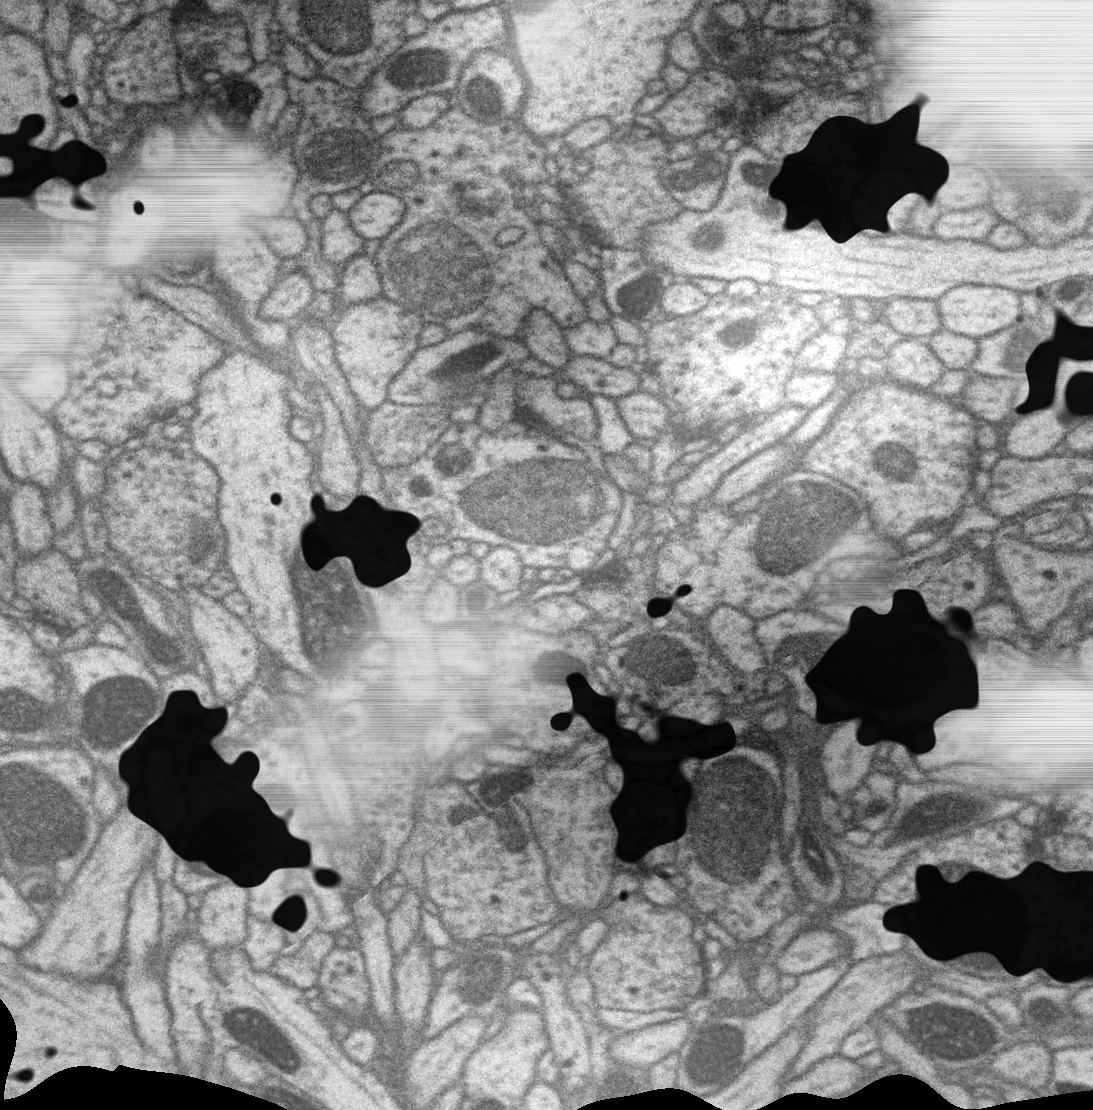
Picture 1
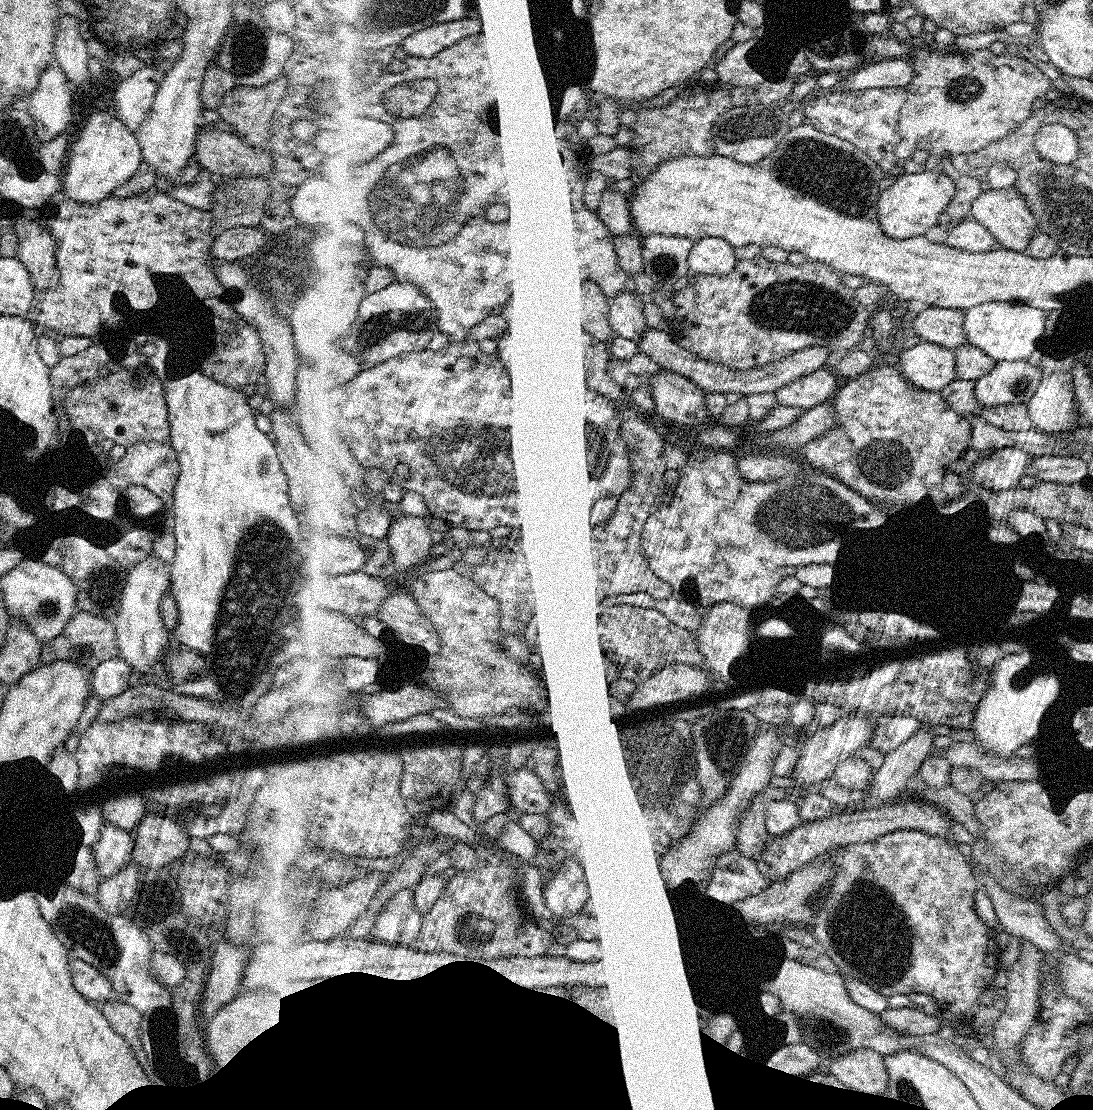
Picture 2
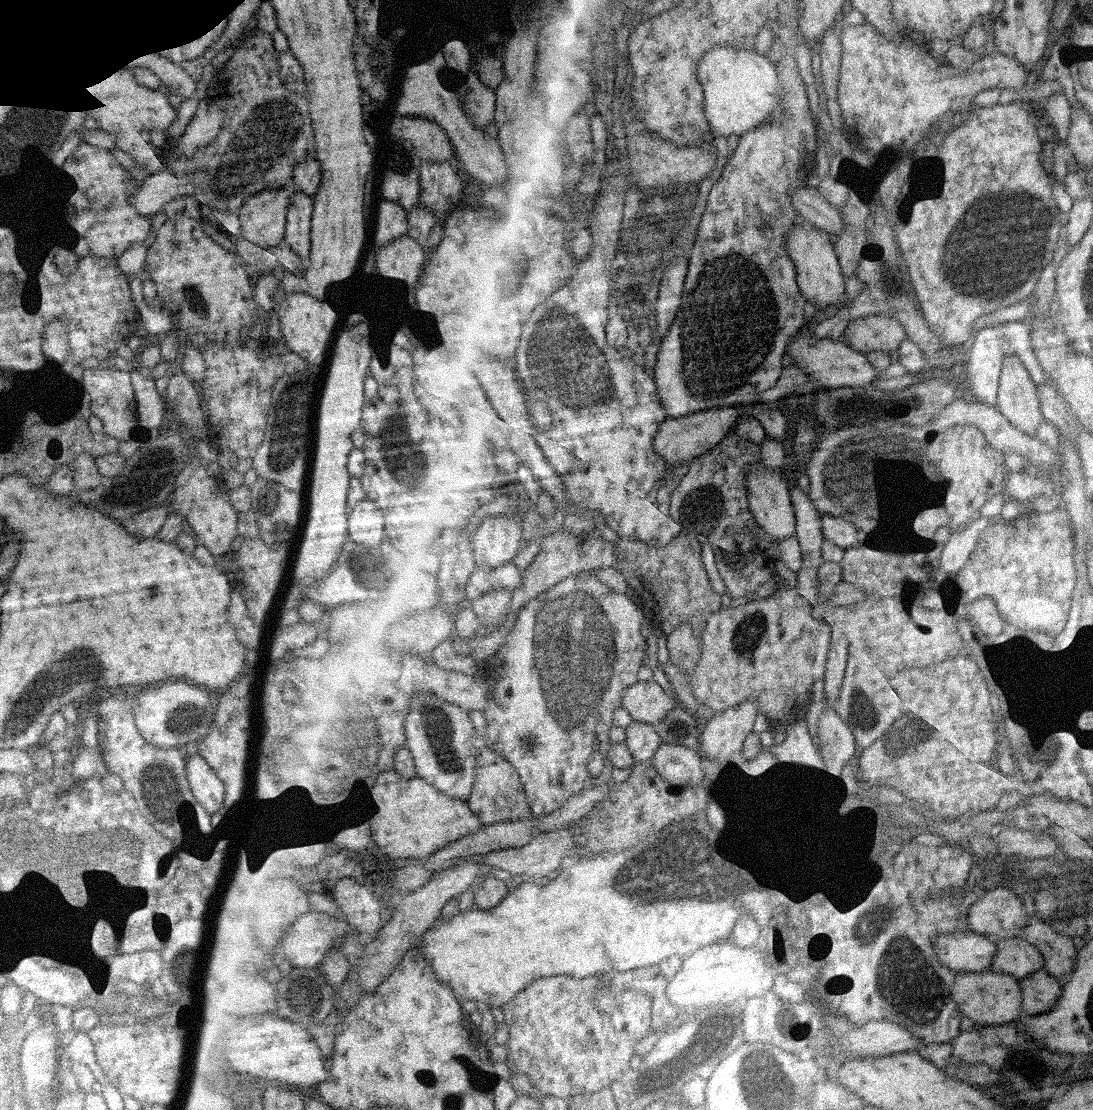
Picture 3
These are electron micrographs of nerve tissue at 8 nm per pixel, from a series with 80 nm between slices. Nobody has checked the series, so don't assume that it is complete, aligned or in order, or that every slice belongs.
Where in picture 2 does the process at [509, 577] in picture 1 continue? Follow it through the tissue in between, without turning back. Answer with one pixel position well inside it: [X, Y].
[411, 539]

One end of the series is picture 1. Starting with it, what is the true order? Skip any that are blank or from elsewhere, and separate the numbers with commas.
1, 3, 2

